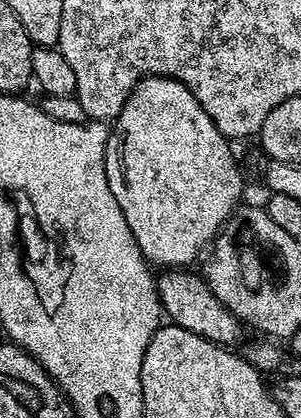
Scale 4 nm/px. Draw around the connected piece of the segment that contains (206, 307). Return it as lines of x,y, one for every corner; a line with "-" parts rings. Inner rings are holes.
170,268
157,275
158,295
162,301
162,313
173,325
184,328
188,332
196,332
196,336
204,336
209,342
227,348
237,347
237,342
242,338
244,324
208,288
208,284
201,277
186,274
185,269

